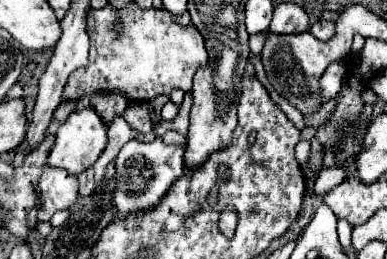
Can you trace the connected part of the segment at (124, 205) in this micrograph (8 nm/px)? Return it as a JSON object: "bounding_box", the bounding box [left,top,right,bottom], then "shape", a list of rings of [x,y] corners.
{"bounding_box":[114,141,186,217],"shape":[[[128,141],[116,157],[118,189],[114,191],[114,217],[128,217],[154,207],[166,195],[170,185],[182,177],[184,149],[186,145],[166,145],[164,141]]]}

